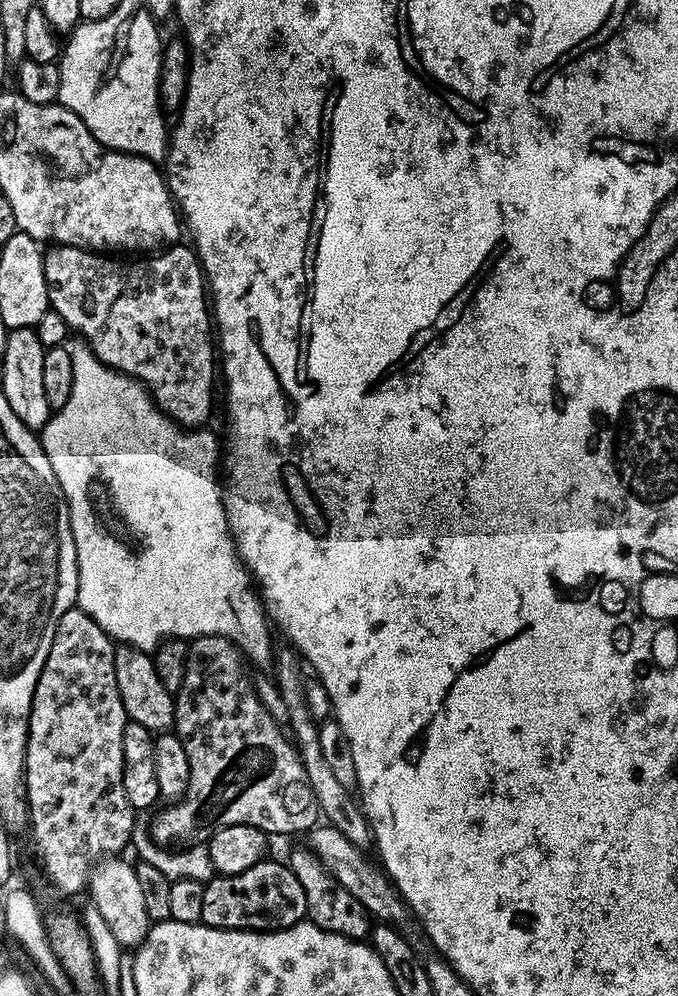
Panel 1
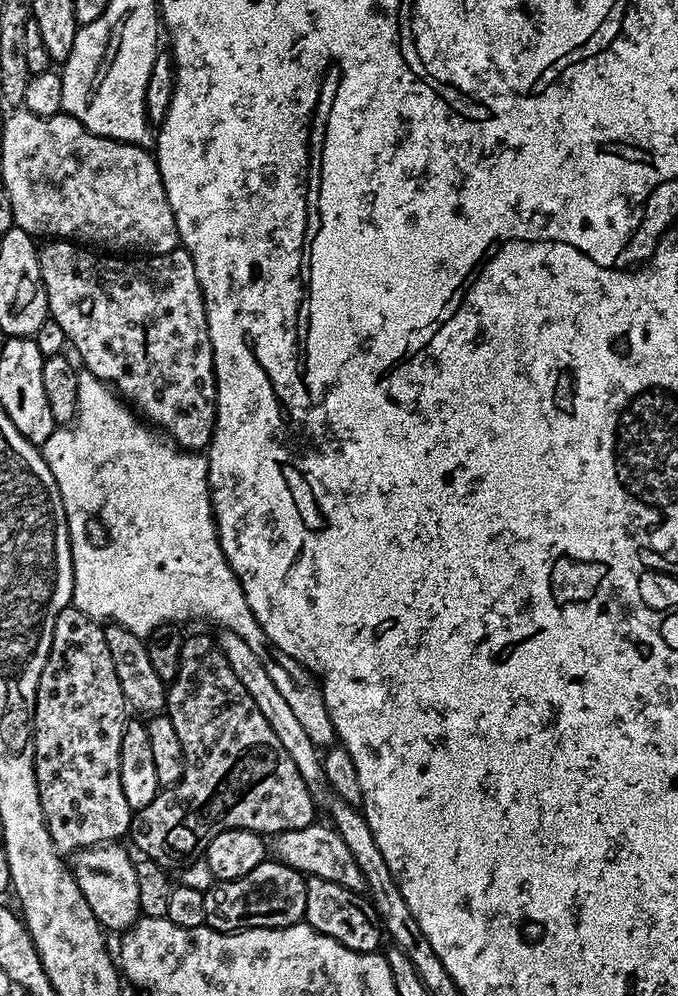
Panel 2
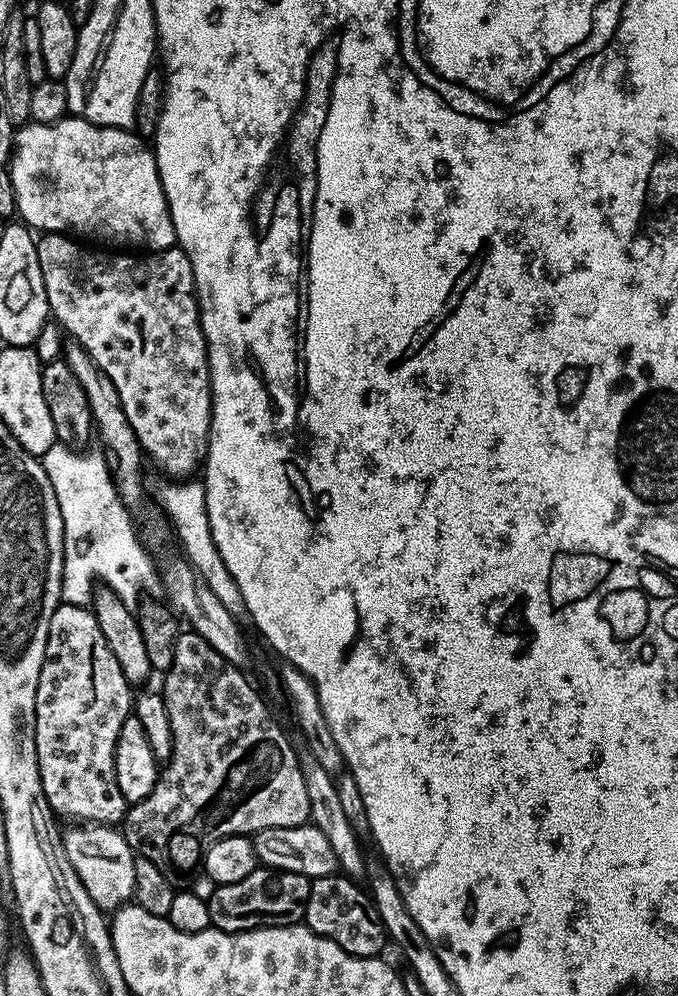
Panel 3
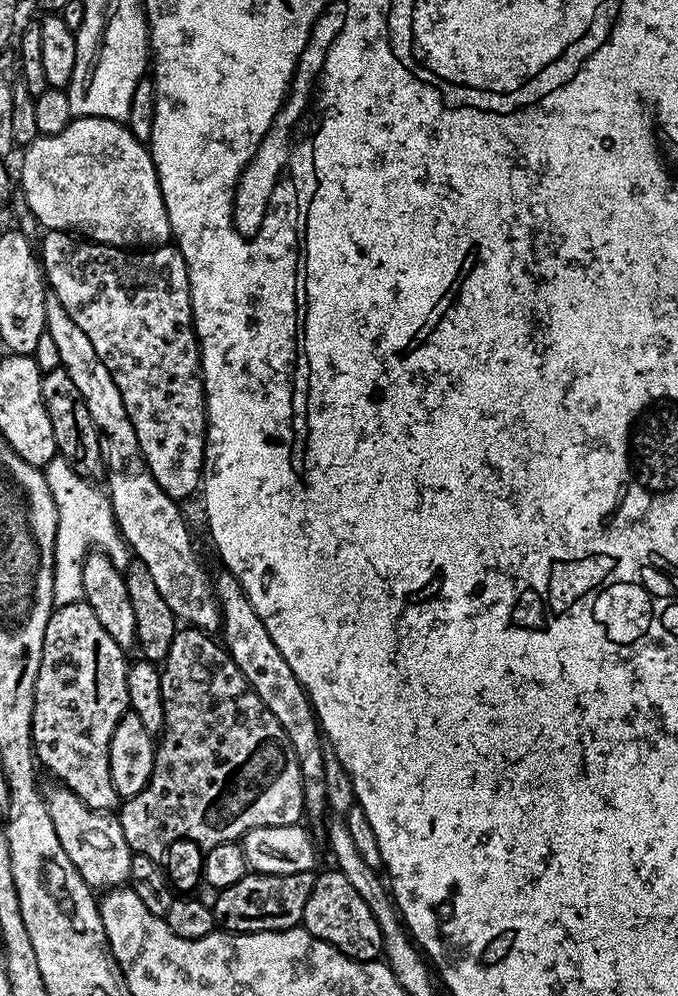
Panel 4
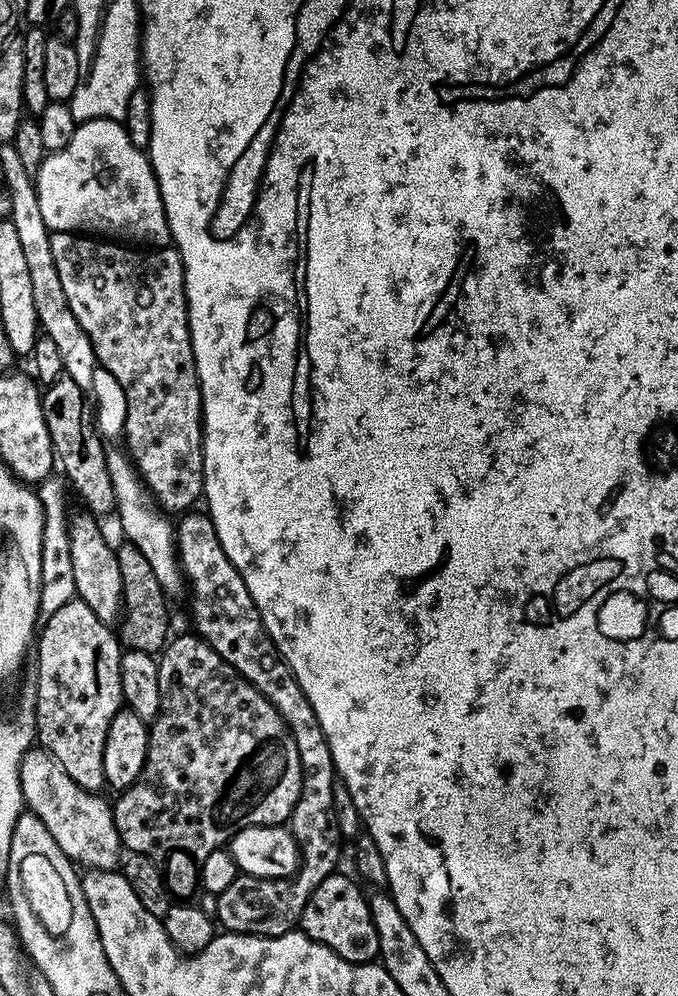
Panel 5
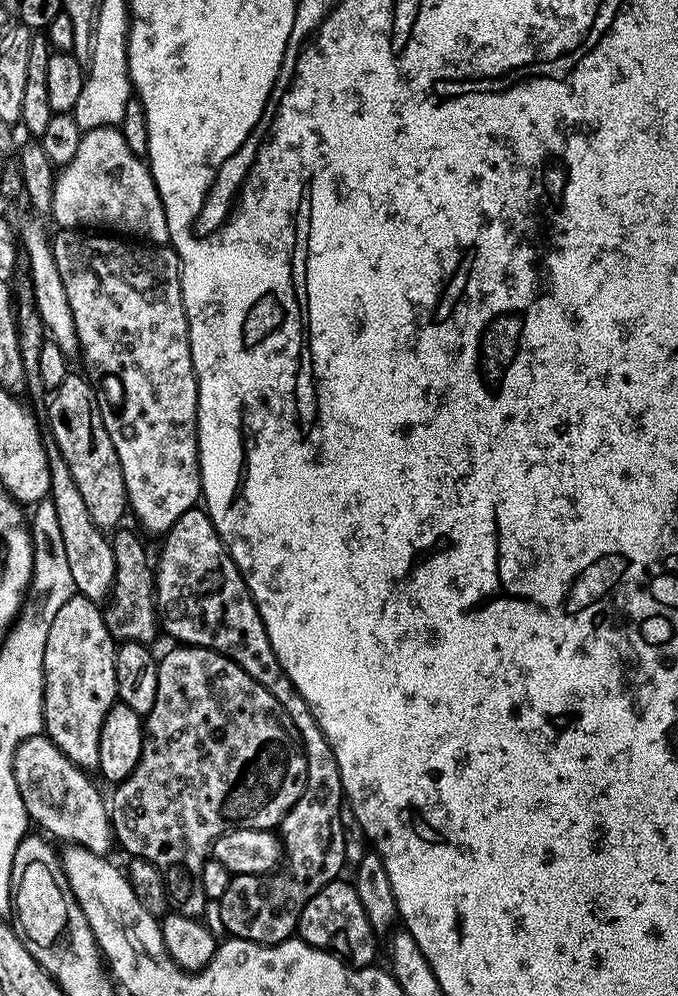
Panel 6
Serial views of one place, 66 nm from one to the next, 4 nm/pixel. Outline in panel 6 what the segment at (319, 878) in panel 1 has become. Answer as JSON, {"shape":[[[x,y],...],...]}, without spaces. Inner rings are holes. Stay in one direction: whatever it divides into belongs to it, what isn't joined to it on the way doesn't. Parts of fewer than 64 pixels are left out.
{"shape":[[[344,878],[331,880],[306,906],[300,915],[298,925],[299,939],[305,940],[310,946],[321,948],[340,957],[353,968],[367,968],[376,956],[376,940],[378,933],[370,926],[370,918],[366,918],[366,910],[362,910],[362,902],[356,893],[355,883],[344,881]]]}

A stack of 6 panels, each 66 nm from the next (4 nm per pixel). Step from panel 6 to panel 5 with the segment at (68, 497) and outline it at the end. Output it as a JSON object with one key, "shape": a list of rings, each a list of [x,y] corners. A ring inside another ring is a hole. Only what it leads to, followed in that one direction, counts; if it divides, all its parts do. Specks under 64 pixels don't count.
{"shape":[[[87,511],[71,515],[68,523],[68,541],[70,542],[70,560],[71,560],[71,577],[74,578],[74,586],[77,599],[86,602],[90,610],[97,615],[98,619],[109,626],[115,625],[123,611],[123,594],[122,594],[122,574],[119,573],[118,560],[115,547],[110,546],[106,540],[101,528],[98,526],[99,521]]]}

